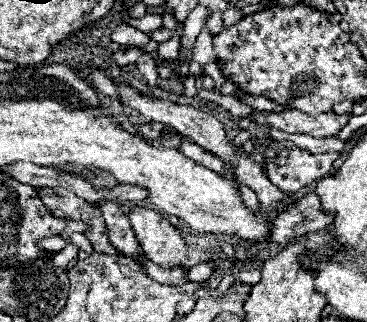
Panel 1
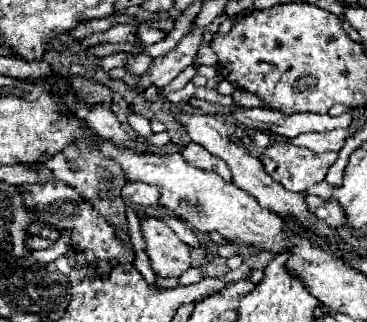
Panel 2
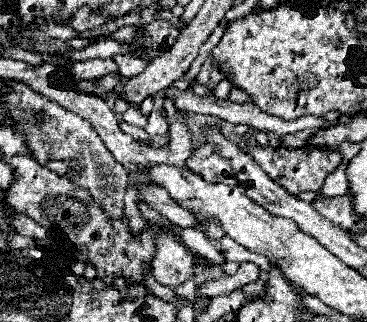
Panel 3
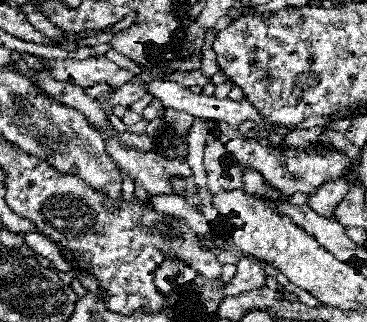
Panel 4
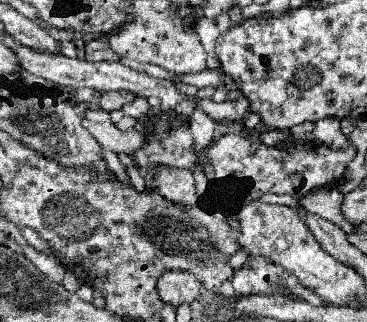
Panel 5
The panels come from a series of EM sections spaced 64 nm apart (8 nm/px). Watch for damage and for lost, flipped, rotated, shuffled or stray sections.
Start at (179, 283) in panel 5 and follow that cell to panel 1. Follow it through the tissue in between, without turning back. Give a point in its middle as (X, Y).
(161, 242)

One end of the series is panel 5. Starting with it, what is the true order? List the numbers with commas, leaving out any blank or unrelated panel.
5, 4, 3, 2, 1

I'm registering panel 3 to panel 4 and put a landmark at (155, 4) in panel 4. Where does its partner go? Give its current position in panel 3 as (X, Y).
(155, 4)

